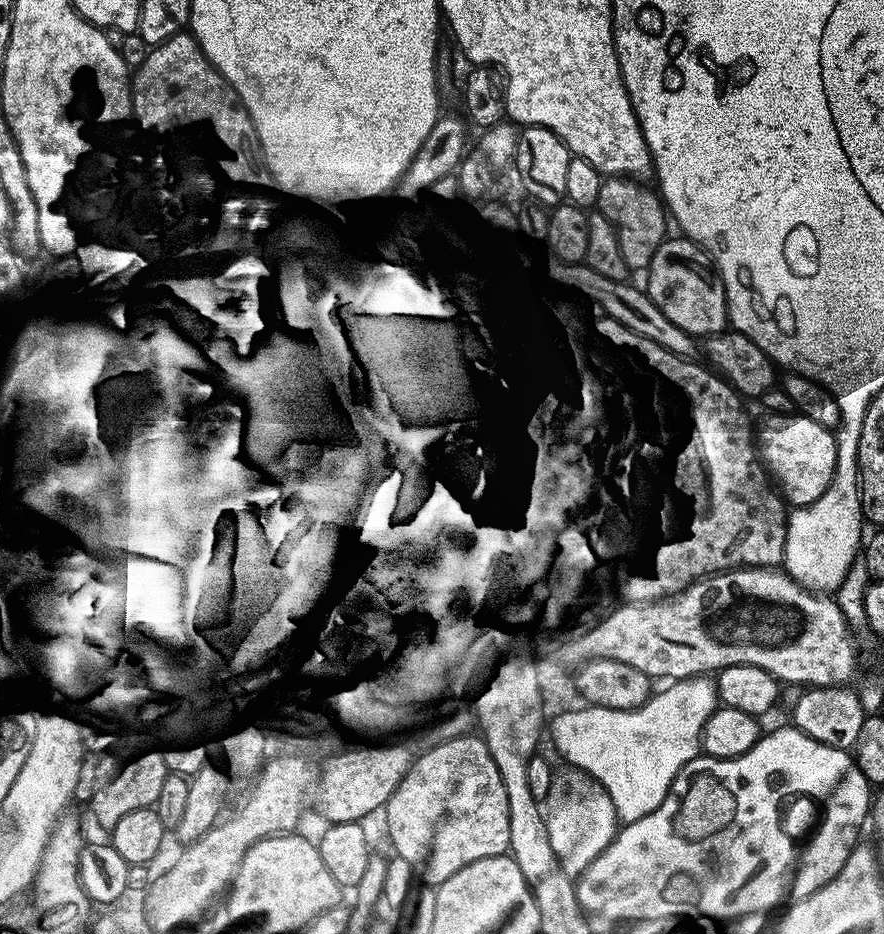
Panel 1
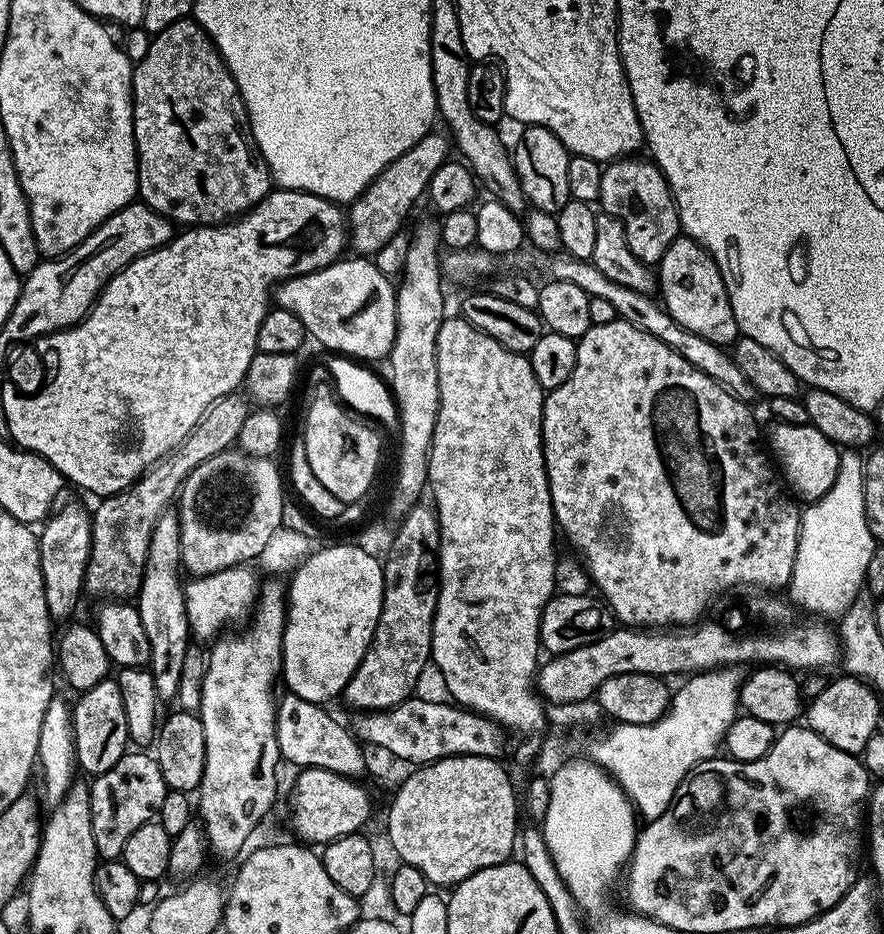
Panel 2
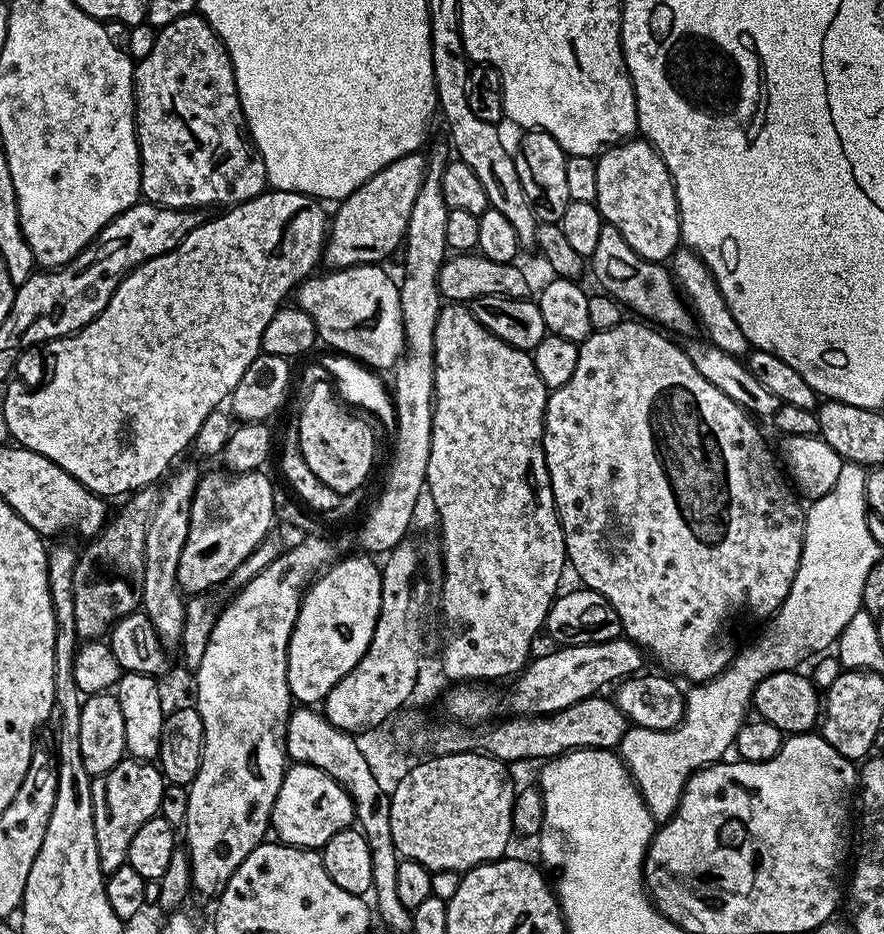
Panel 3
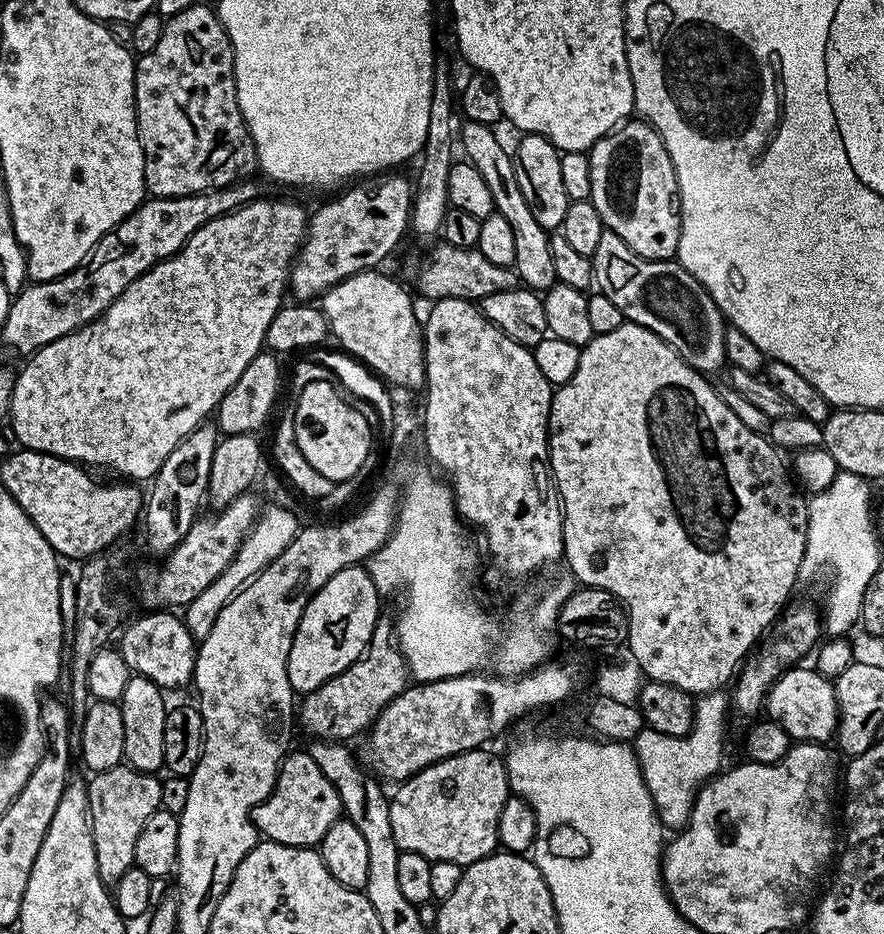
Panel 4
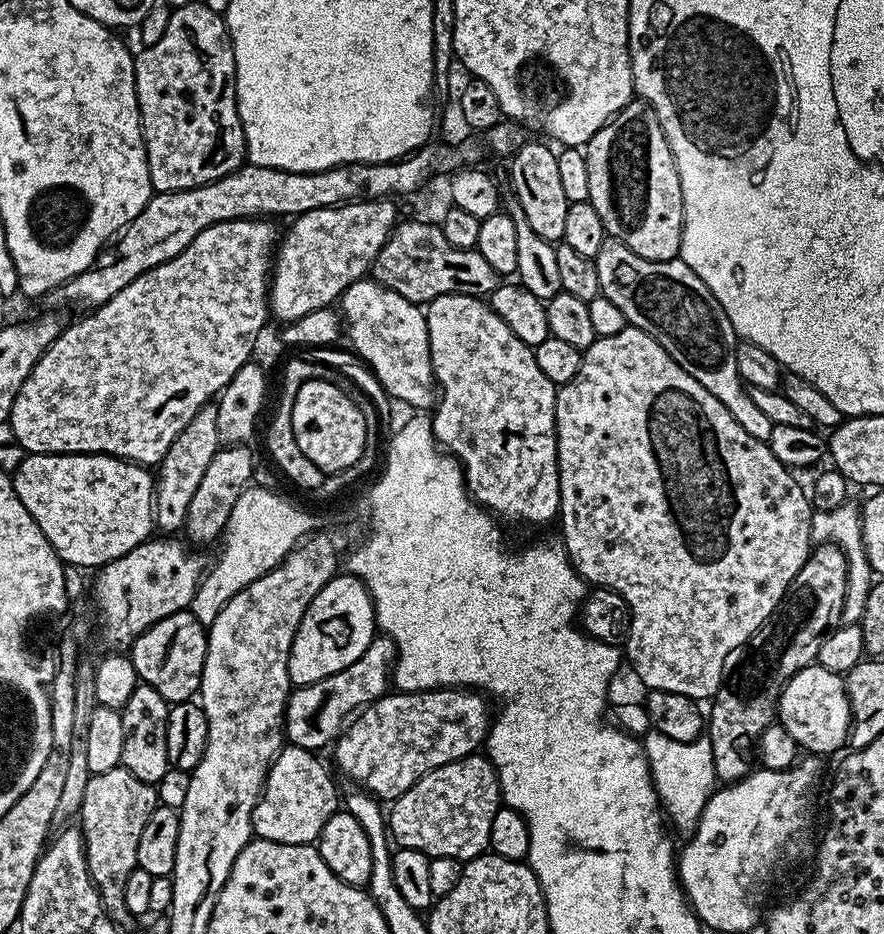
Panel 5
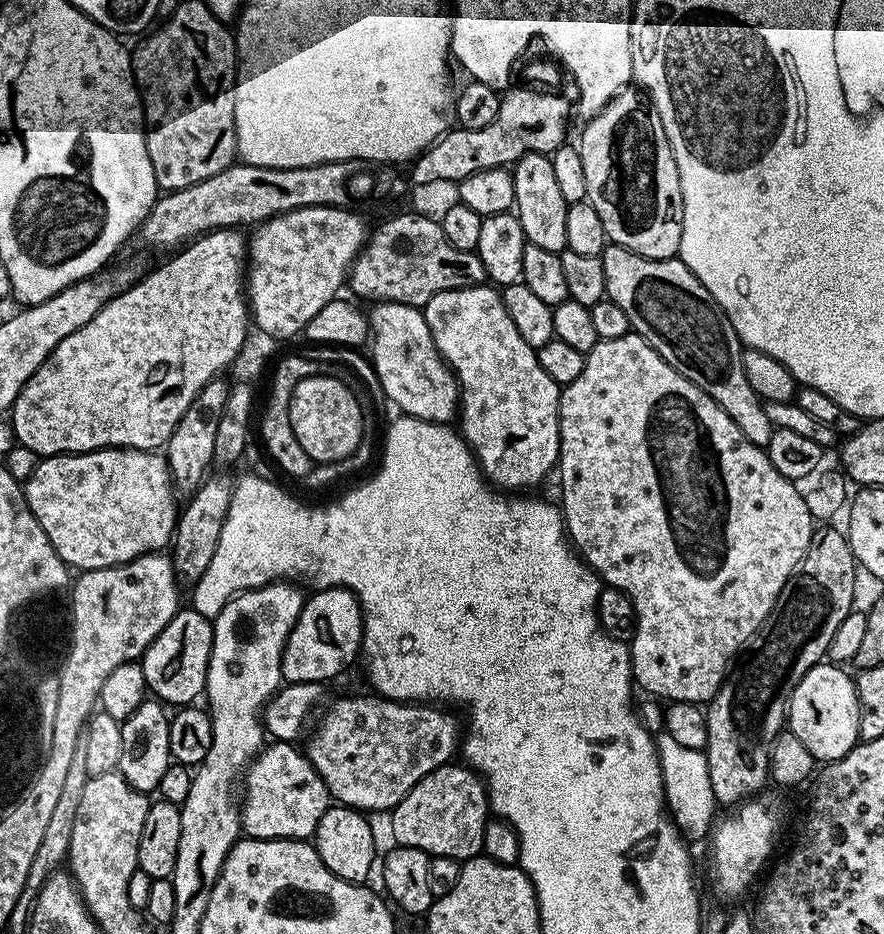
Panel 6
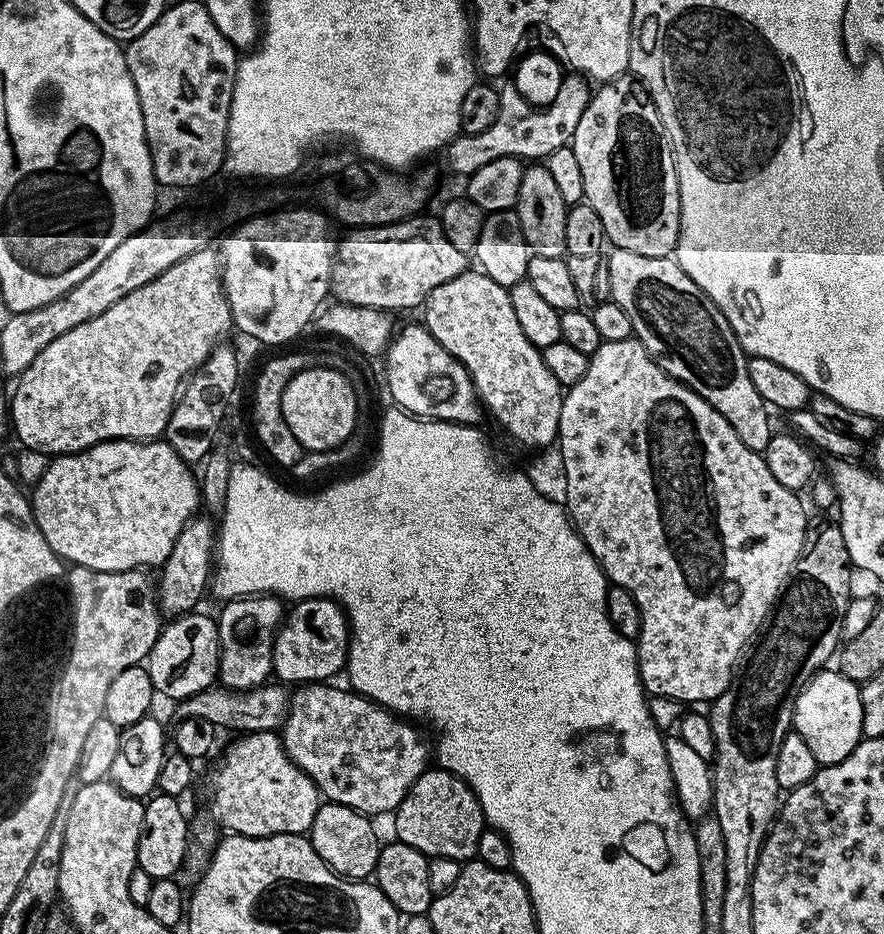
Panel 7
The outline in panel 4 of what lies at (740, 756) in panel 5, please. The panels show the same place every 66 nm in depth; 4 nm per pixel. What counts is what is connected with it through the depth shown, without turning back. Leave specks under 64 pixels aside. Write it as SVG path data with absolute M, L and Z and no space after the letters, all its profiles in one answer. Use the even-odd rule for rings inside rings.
M804 600L798 601L797 604L789 603L782 613L782 618L777 619L774 627L767 633L766 639L759 645L758 651L755 653L756 660L749 659L748 666L746 664L735 677L734 683L731 685L732 692L730 691L731 711L737 712L740 716L759 717L765 707L772 684L797 662L803 661L800 659L808 651L809 655L817 647L821 636L821 609L817 605L815 608L814 605L807 604Z

